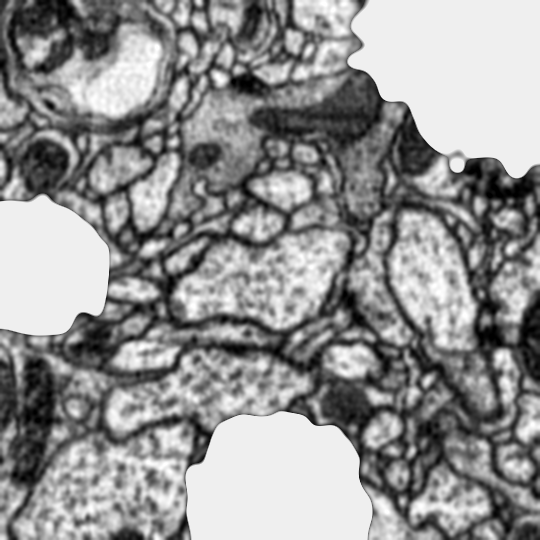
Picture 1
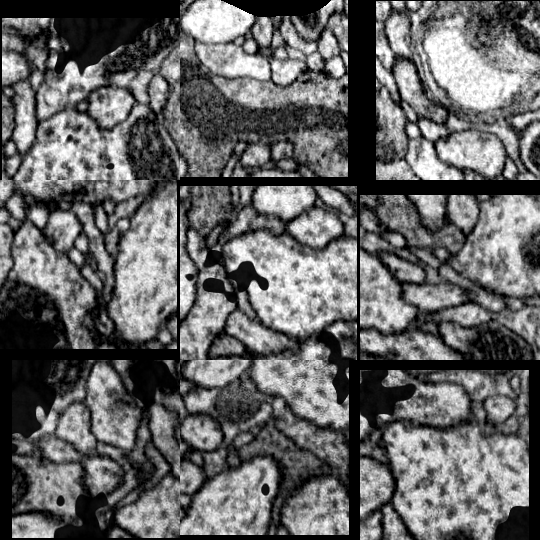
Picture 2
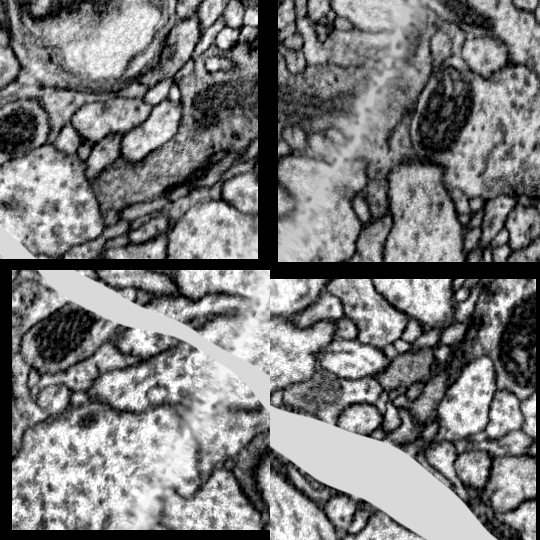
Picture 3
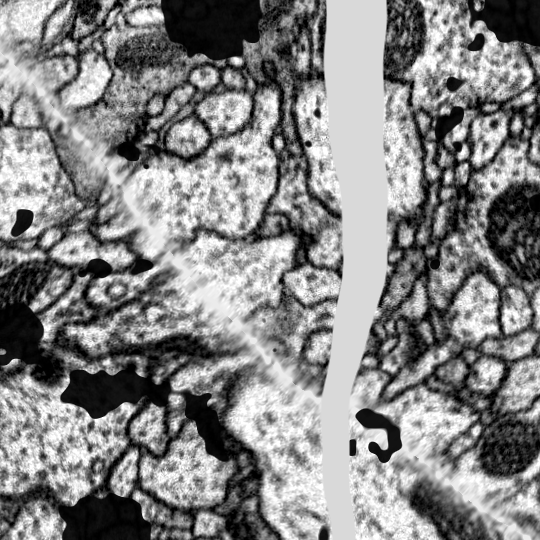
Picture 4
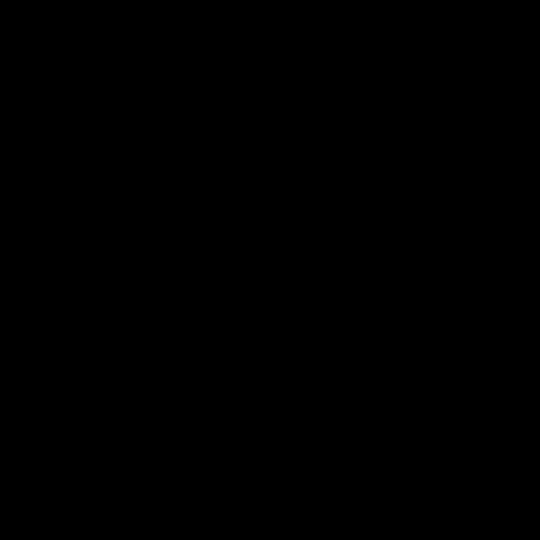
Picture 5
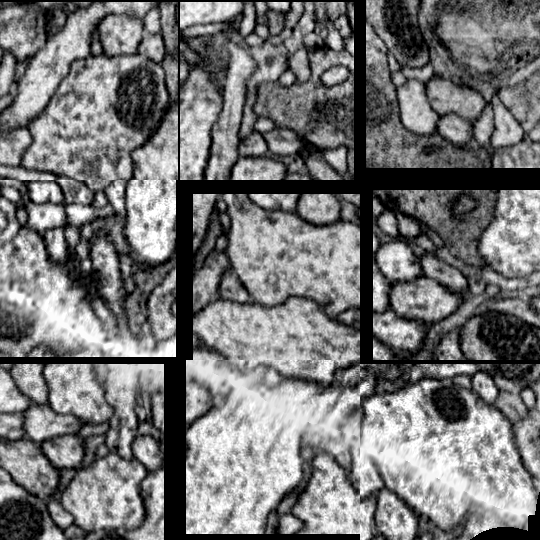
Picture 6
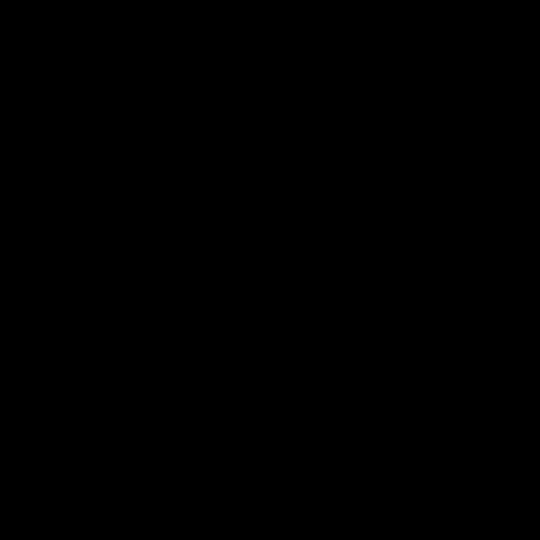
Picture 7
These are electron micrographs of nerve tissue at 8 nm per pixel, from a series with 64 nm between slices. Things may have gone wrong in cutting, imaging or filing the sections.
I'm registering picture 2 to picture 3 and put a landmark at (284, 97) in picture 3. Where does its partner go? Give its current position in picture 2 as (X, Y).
(291, 115)

